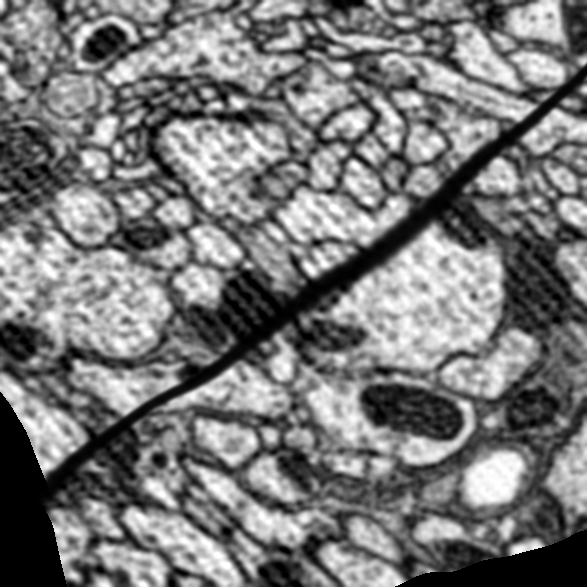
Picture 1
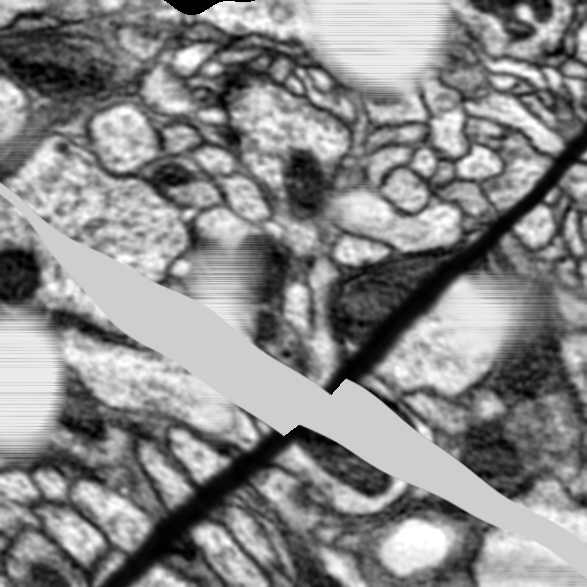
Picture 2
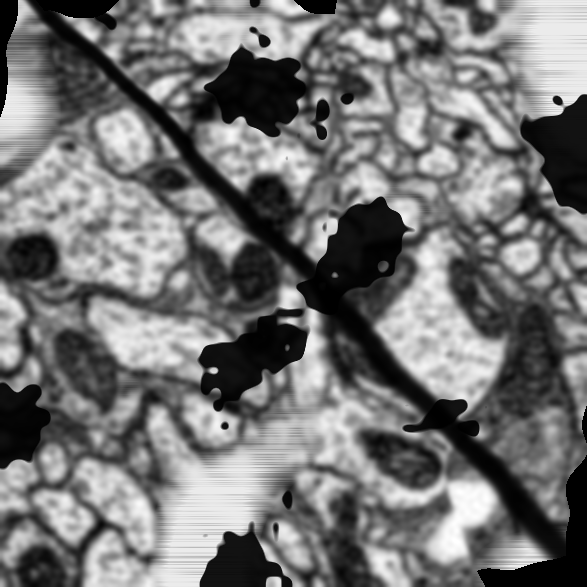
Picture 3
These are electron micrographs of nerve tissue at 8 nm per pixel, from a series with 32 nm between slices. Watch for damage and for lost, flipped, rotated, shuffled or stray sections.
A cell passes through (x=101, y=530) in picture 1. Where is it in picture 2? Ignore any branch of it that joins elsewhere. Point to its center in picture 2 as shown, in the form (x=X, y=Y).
(x=50, y=481)

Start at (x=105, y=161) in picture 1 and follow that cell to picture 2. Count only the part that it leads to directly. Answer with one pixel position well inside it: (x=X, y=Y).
(x=165, y=93)

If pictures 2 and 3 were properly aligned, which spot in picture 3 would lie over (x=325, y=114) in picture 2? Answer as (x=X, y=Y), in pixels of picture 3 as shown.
(x=297, y=138)

